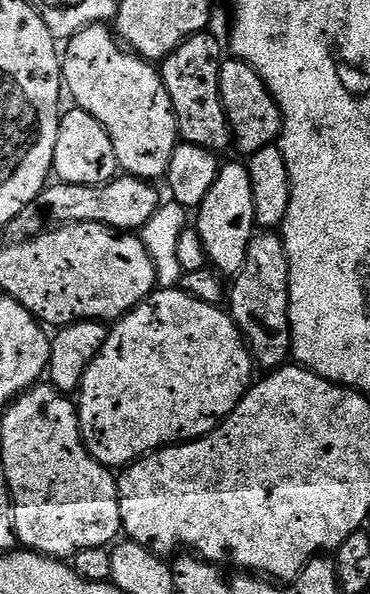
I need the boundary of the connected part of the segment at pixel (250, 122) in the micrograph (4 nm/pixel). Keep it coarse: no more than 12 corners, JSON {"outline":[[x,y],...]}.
{"outline":[[223,59],[220,98],[233,147],[248,158],[281,137],[266,83]]}

